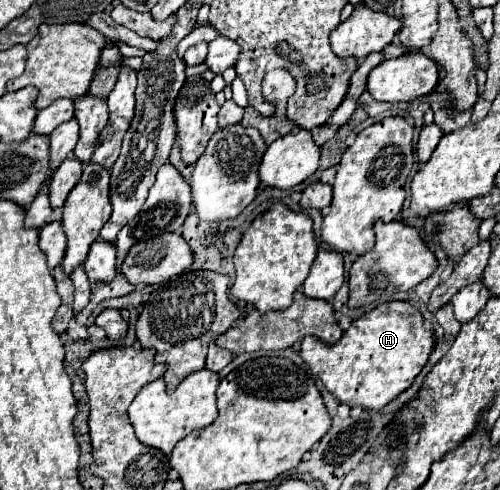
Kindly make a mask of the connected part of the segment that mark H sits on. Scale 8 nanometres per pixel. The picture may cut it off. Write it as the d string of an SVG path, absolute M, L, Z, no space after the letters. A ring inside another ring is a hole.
M385 302L357 318L335 344L325 344L317 336L305 336L301 356L339 402L381 410L411 388L415 376L427 364L433 346L433 332L425 328L417 306L409 302Z

